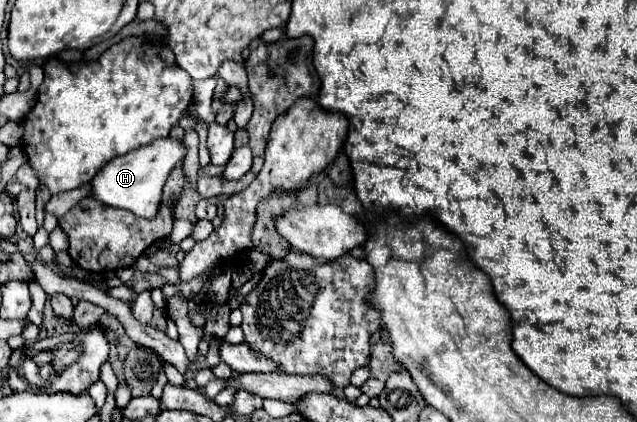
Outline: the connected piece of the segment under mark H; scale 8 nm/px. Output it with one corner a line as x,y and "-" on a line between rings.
167,137
167,139
155,141
153,145
145,145
133,153
127,153
125,157
115,157
107,161
107,165
99,169
99,173
95,173
93,181
89,183
89,197
93,197
95,201
107,207
127,209
137,217
155,219
161,205
161,191
167,181
167,175
177,161
185,159
185,153
187,149
183,141
175,141

